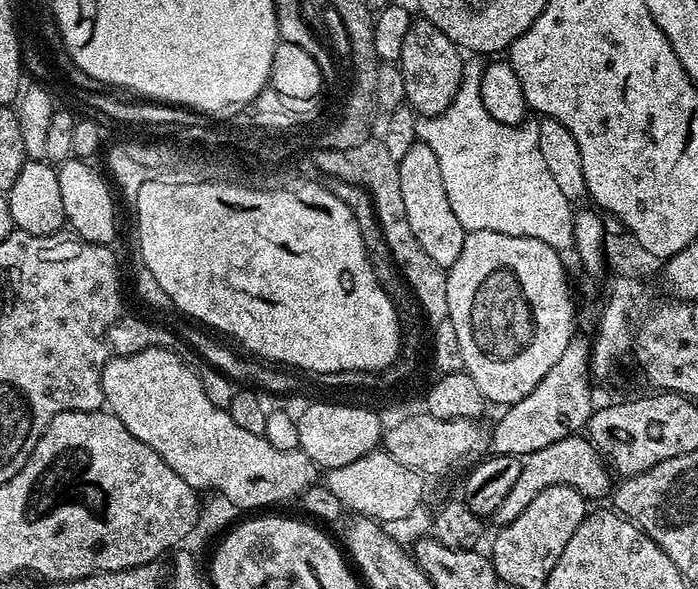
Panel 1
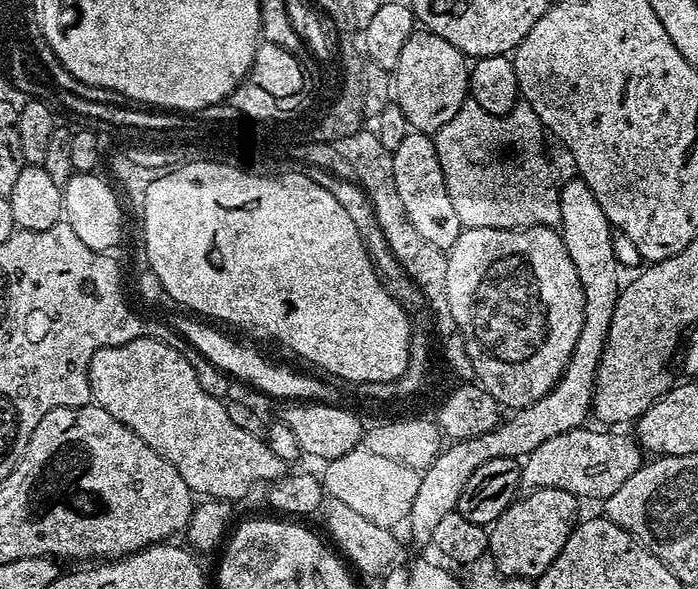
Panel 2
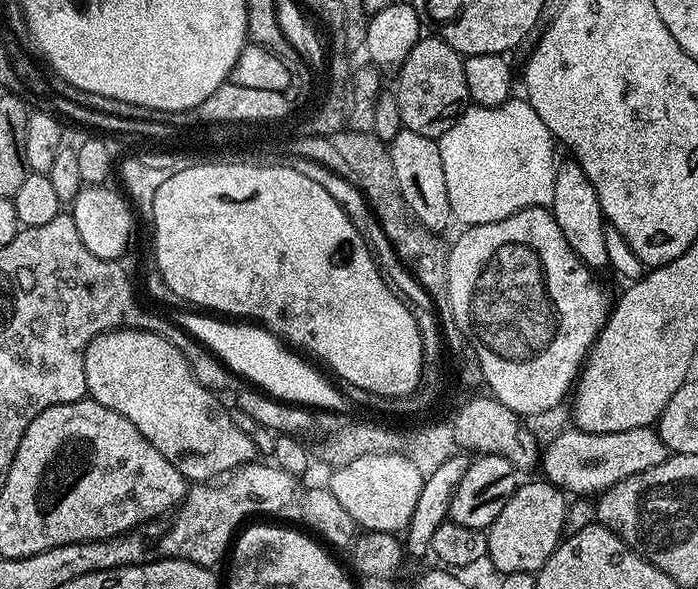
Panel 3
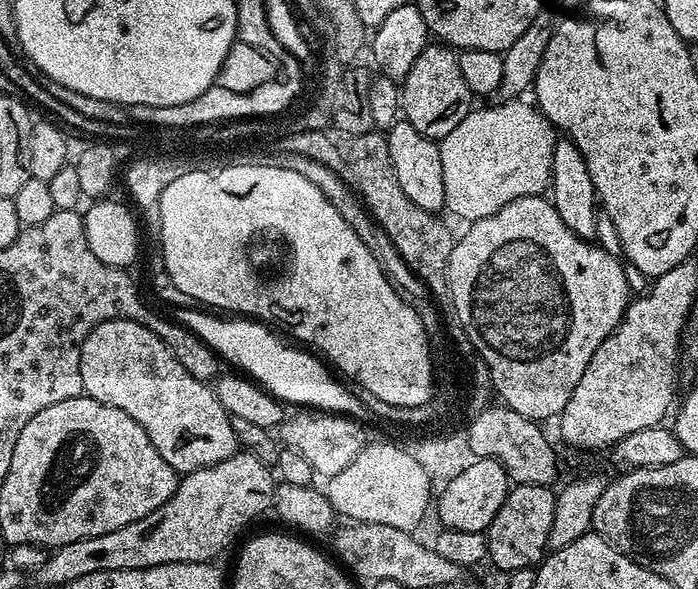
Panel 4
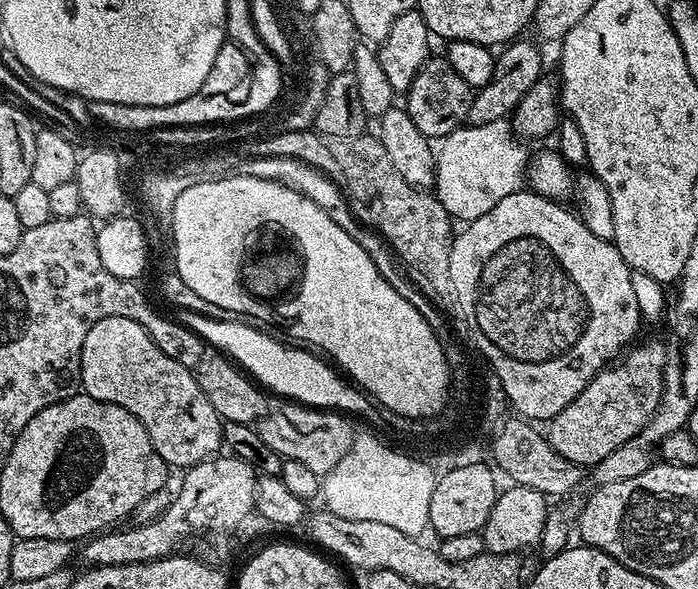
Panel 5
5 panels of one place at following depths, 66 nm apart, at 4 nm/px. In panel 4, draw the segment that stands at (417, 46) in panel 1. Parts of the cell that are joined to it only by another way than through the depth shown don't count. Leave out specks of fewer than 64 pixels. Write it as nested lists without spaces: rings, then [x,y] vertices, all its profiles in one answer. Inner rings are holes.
[[[432,42],[424,47],[400,85],[400,107],[403,119],[410,122],[414,126],[414,130],[422,134],[423,137],[428,137],[431,140],[438,142],[444,139],[446,134],[450,134],[450,131],[454,130],[454,127],[462,122],[462,118],[468,116],[472,110],[470,104],[474,102],[474,97],[466,84],[466,78],[462,75],[459,55],[447,45]]]

